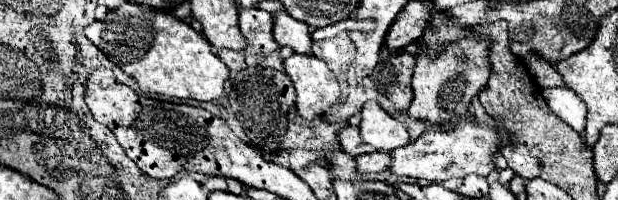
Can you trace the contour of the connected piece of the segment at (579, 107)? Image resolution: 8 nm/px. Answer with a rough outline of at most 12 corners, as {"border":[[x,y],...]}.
{"border":[[567,87],[543,89],[549,109],[585,141],[585,103]]}

